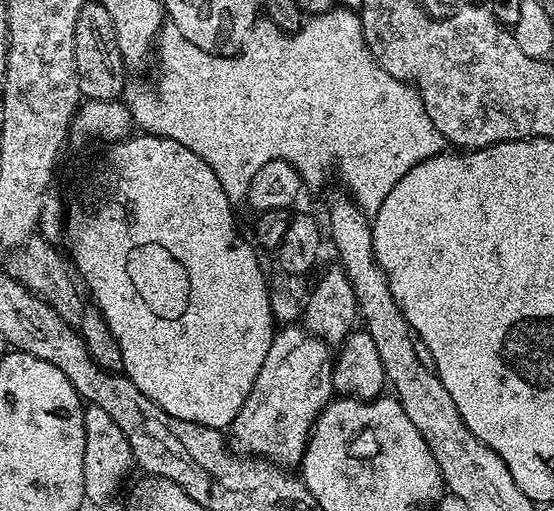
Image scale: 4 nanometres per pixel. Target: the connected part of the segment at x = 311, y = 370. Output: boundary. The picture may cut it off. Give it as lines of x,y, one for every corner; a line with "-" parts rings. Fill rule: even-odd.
285,324
273,336
270,351
266,351
266,359
262,359
262,371
258,371
250,395
246,395
238,415
232,420
230,441
235,452
255,455
281,467
299,466
313,425
333,400
333,364
334,353
328,342
312,336
299,324

